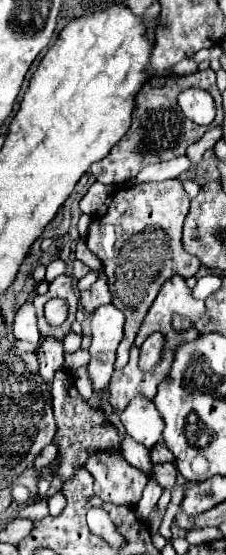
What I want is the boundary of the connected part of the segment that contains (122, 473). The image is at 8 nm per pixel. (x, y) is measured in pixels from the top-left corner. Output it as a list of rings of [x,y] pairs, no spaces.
[[[112,451],[92,455],[92,459],[86,463],[86,469],[96,479],[94,493],[106,503],[138,503],[148,483],[144,471],[132,467],[122,455]]]

